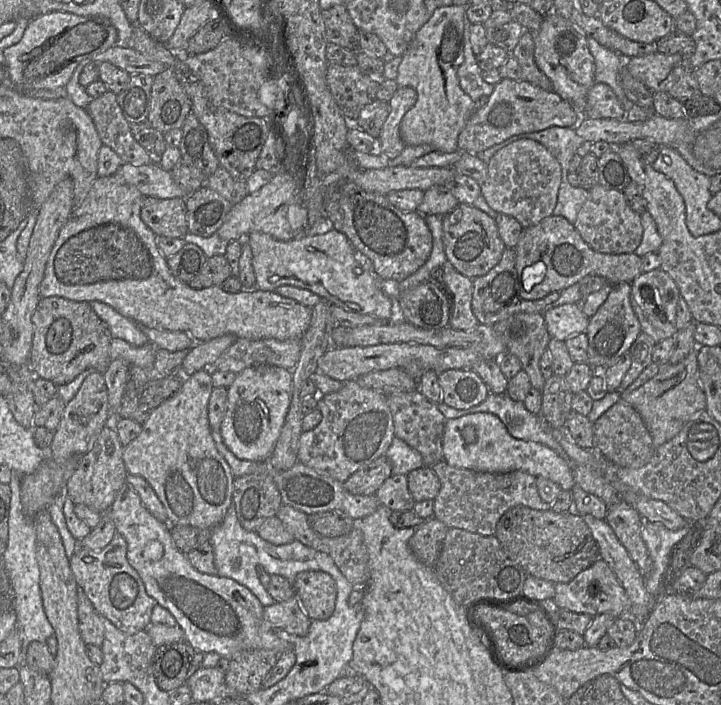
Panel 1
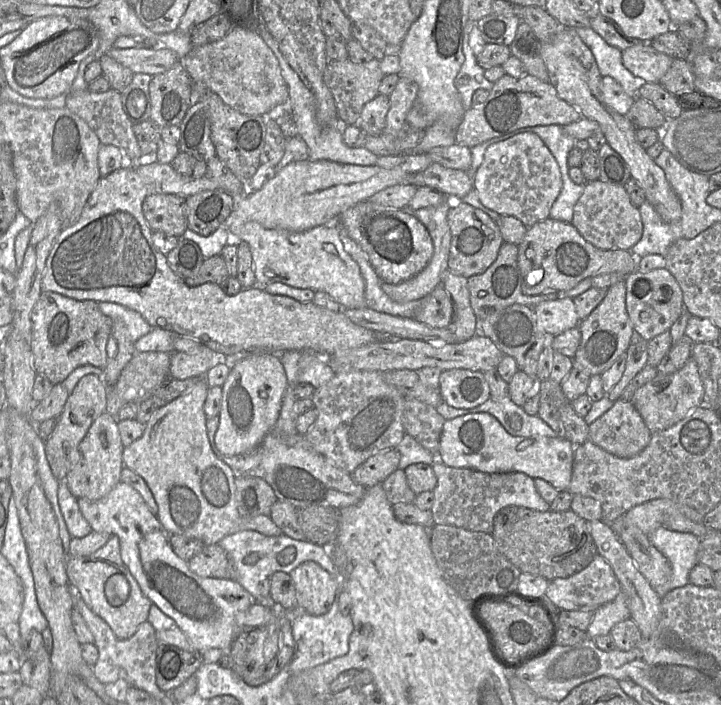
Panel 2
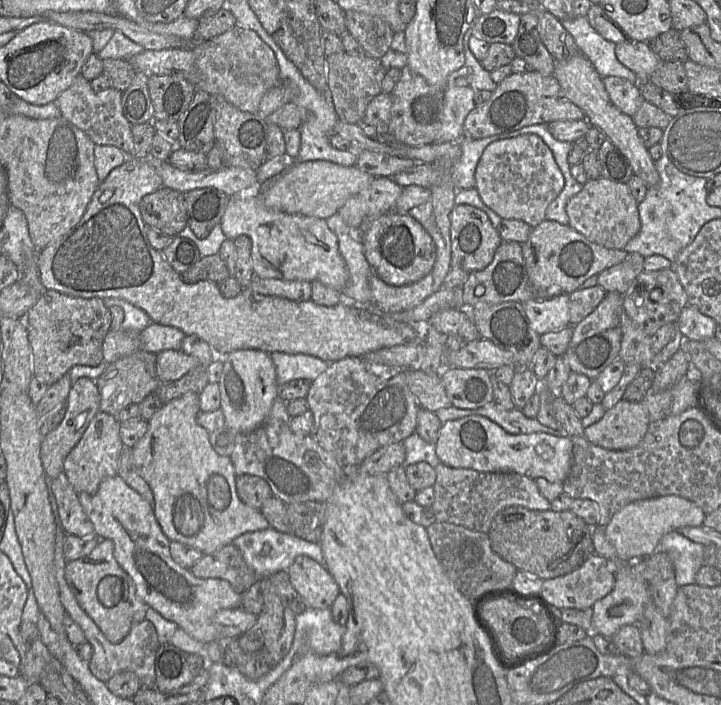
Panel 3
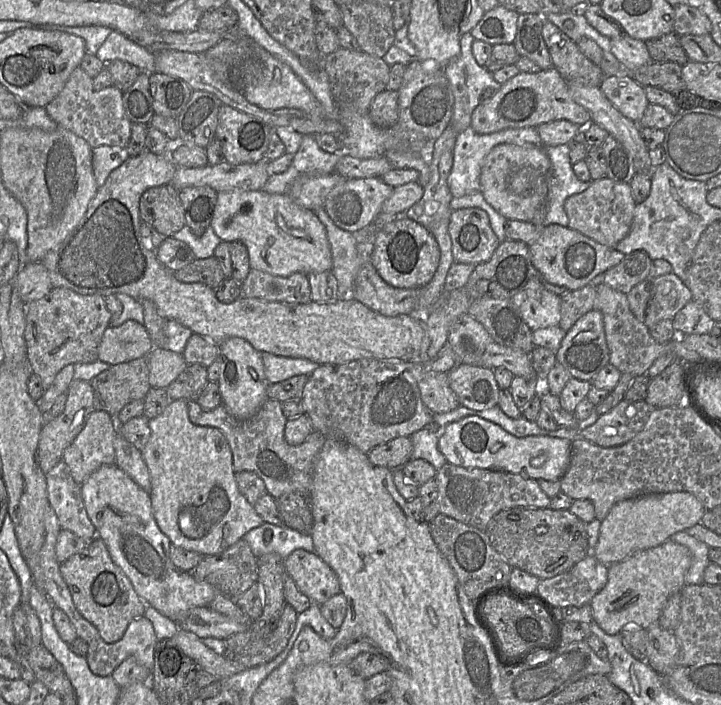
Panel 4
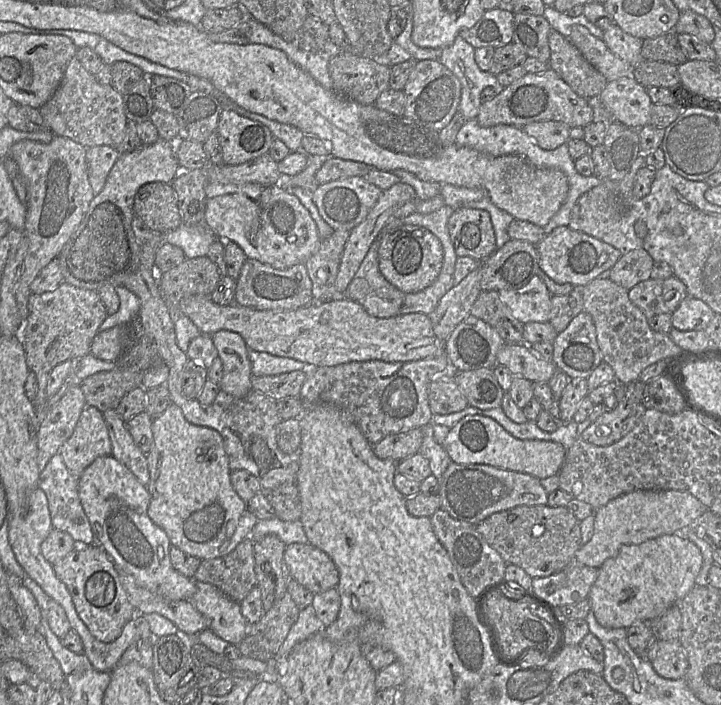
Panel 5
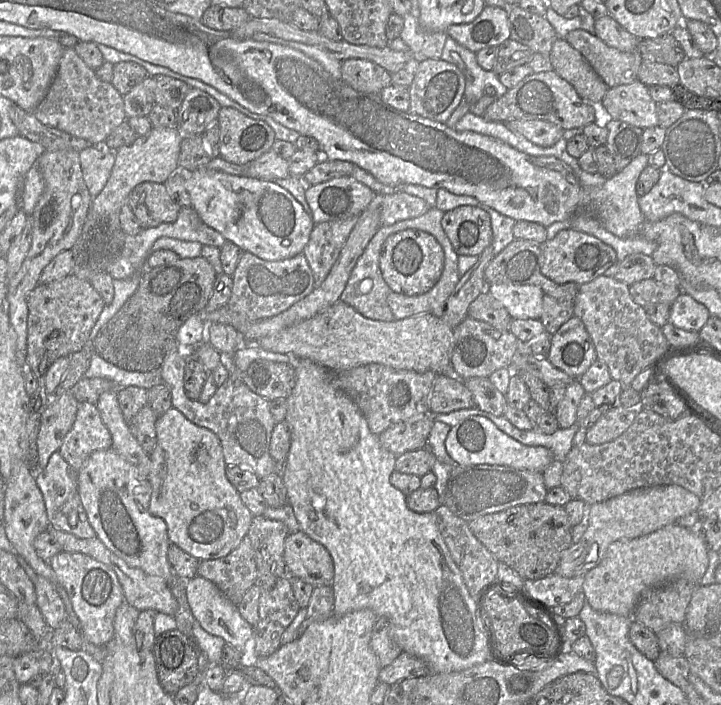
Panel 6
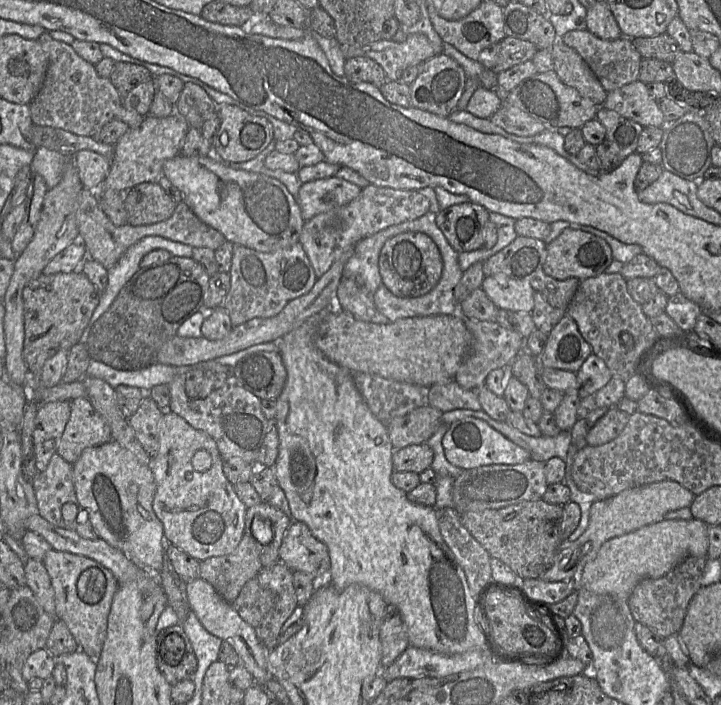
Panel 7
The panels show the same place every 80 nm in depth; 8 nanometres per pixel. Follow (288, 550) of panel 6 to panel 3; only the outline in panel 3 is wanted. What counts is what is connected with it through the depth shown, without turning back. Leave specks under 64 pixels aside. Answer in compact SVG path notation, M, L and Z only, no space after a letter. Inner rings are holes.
M297 556L287 573L291 584L309 608L328 608L340 593L339 585L325 564L309 556Z

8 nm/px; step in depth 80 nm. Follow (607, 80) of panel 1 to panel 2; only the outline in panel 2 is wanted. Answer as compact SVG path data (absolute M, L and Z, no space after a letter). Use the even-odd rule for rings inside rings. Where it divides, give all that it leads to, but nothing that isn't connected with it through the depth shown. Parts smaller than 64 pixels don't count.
M591 27L573 28L591 50L602 77L609 76L618 82L625 93L633 98L638 96L640 82L628 71L622 62L622 51L605 42Z

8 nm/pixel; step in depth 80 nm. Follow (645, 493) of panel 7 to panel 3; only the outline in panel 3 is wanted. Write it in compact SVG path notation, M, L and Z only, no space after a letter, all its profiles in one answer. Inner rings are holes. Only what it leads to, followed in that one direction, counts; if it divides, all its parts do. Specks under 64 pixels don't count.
M667 495L627 504L613 515L605 526L605 534L615 547L620 561L634 561L649 556L659 549L661 538L683 527L703 525L705 512L696 503L676 495Z

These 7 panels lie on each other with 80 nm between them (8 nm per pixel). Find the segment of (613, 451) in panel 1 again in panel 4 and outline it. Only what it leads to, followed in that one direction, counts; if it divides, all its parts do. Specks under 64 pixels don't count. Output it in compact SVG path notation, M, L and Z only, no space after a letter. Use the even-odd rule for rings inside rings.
M623 399L609 412L599 415L591 426L580 431L580 437L601 447L625 444L644 428L653 409L645 400Z

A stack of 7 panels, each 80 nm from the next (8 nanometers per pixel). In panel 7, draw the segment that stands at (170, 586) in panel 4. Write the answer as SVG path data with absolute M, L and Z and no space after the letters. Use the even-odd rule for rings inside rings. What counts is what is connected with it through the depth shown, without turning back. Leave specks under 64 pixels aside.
M111 440L84 449L72 471L77 499L88 512L98 536L136 564L158 575L166 543L163 524L153 509L155 478L151 466L142 464L132 452Z

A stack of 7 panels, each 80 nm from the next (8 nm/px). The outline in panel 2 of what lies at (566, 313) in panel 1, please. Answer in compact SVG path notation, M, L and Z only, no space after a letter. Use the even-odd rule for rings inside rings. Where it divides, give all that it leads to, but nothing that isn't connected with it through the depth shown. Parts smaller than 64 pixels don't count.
M562 297L543 301L534 308L537 323L548 337L553 337L579 326L580 319L573 299Z

